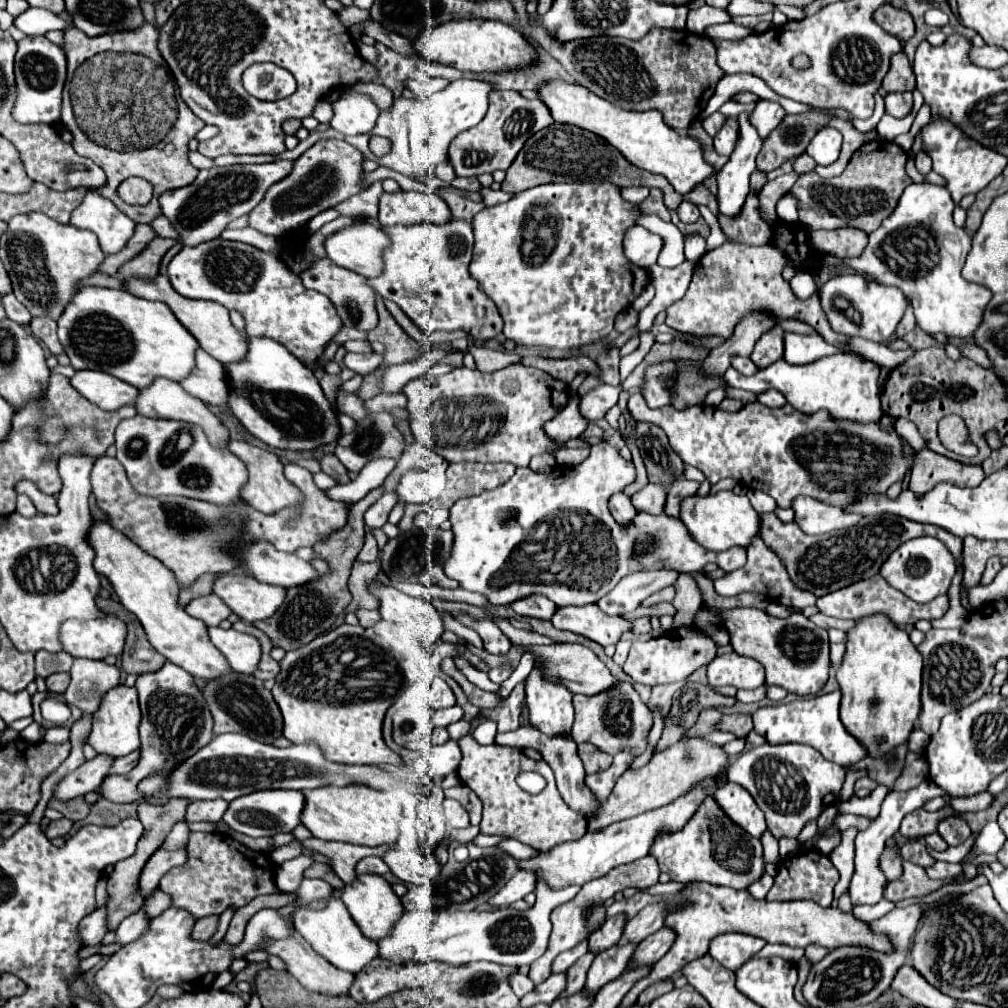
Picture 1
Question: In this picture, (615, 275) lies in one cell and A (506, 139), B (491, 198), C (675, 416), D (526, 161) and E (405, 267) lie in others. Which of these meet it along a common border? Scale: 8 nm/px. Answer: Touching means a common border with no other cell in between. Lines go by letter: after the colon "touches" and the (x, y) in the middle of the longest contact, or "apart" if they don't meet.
A: apart
B: touches (500, 203)
C: apart
D: touches (570, 182)
E: touches (480, 285)

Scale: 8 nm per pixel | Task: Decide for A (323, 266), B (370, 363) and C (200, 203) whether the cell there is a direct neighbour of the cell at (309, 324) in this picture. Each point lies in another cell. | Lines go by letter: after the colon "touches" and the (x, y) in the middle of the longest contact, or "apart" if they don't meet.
A: touches (324, 295)
B: apart
C: touches (202, 242)

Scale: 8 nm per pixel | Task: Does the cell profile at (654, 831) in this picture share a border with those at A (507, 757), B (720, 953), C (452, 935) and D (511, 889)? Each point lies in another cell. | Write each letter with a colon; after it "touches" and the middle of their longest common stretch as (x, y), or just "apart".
A: touches (565, 841)
B: apart
C: touches (559, 887)
D: touches (531, 870)

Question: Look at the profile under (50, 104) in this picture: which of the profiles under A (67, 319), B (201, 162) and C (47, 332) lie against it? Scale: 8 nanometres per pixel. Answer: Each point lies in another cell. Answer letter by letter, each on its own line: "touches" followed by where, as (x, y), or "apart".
A: apart
B: apart
C: apart

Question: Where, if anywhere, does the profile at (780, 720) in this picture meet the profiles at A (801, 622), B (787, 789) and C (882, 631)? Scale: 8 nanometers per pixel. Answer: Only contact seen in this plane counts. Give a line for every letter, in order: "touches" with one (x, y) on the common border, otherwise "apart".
A: touches (806, 696)
B: touches (812, 747)
C: touches (846, 729)

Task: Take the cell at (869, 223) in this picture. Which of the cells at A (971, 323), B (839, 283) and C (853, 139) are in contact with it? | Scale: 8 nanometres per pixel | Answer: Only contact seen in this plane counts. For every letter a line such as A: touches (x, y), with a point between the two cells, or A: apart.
A: touches (892, 210)
B: apart
C: touches (844, 168)

